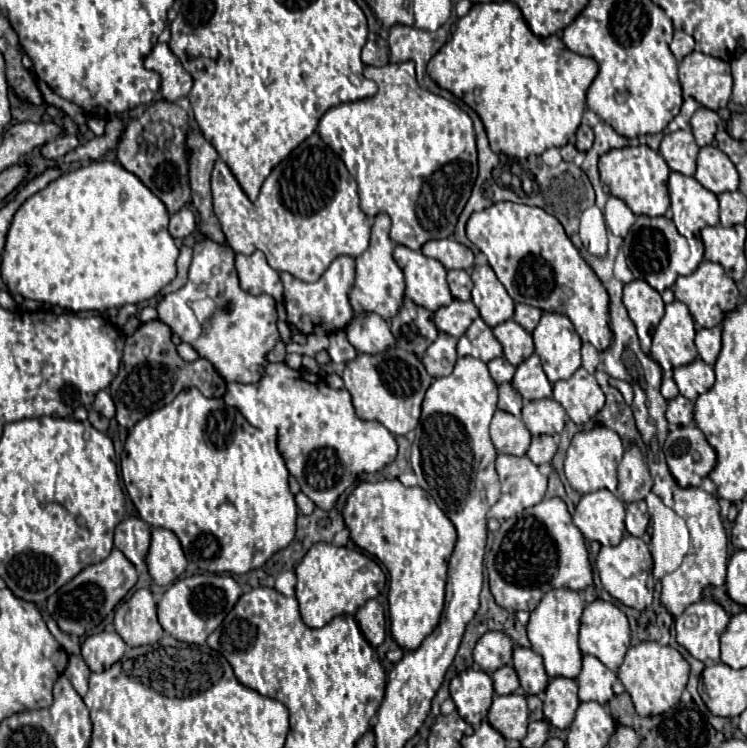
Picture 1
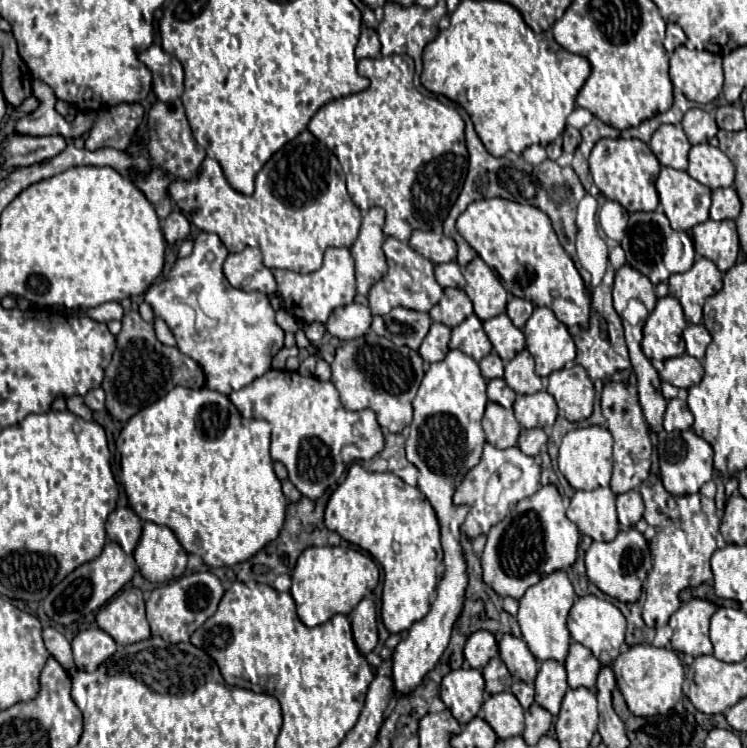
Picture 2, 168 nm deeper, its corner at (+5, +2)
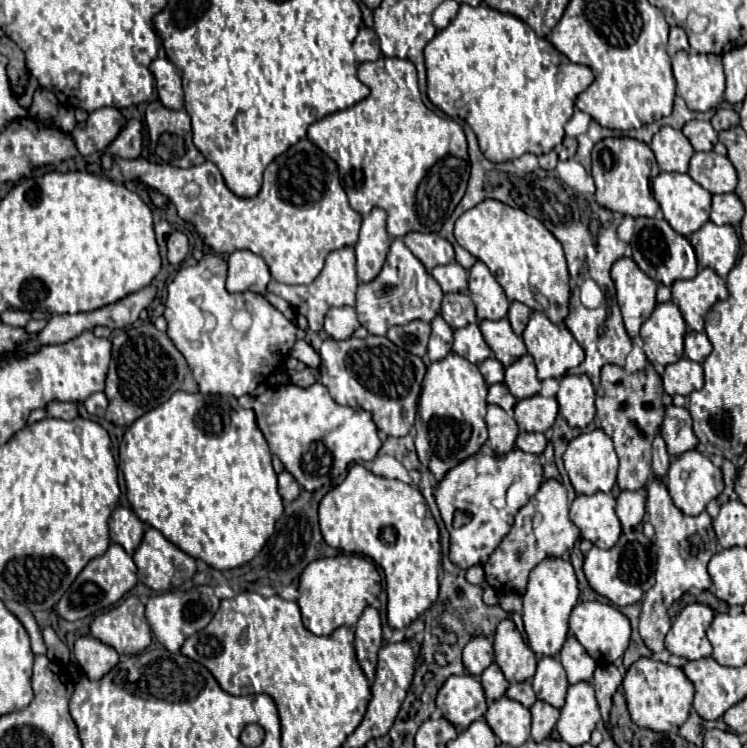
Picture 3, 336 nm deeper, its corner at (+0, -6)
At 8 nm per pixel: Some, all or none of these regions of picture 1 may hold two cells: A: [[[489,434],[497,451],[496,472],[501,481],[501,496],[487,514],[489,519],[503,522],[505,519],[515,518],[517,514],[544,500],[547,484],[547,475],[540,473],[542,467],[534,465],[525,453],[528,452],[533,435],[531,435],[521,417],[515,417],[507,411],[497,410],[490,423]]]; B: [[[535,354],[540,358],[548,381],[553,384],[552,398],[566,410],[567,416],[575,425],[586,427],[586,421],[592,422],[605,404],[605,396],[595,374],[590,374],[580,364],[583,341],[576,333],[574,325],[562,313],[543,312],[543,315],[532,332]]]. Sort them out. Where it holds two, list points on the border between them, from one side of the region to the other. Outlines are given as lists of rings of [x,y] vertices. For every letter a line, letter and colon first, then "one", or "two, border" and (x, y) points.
A: two, border (497, 454), (511, 454), (524, 455)
B: two, border (581, 366), (568, 378), (557, 380), (553, 384)

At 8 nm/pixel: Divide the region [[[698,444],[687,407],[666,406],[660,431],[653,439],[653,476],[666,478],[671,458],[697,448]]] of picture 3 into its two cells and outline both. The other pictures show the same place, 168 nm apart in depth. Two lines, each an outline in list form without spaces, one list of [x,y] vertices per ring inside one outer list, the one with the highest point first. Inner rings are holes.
[[[666,406],[660,432],[670,458],[677,458],[677,455],[693,450],[699,444],[694,434],[692,417],[686,406]]]
[[[659,431],[653,439],[653,459],[651,467],[653,476],[663,479],[666,478],[670,463],[671,458],[668,454],[666,443],[662,439],[662,434]]]

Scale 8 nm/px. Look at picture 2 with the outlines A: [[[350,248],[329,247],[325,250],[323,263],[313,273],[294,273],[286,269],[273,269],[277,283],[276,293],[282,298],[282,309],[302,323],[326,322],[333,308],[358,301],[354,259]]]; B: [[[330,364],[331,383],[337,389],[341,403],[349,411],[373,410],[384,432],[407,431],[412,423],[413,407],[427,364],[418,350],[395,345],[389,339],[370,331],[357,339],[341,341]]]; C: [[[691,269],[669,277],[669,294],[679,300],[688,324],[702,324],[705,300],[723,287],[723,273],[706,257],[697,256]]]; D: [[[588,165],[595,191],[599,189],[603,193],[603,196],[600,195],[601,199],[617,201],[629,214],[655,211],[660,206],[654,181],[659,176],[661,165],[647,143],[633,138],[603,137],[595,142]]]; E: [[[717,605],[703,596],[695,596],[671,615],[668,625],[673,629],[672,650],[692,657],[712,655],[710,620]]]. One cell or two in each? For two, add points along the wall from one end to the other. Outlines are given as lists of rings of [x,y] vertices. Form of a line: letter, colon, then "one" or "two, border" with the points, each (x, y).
A: one
B: one
C: one
D: one
E: one

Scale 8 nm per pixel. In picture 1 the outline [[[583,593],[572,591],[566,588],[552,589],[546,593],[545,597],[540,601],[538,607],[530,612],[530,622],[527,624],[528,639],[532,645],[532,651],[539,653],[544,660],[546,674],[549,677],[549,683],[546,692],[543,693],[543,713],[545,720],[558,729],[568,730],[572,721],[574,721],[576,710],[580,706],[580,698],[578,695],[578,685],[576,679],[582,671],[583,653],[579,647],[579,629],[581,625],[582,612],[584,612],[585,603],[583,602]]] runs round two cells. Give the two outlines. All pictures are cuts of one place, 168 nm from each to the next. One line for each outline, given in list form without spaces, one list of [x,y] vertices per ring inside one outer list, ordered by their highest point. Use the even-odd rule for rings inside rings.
[[[566,588],[552,589],[546,593],[538,607],[530,612],[530,622],[527,624],[528,639],[532,651],[542,656],[549,680],[557,677],[576,680],[582,671],[583,653],[579,647],[579,629],[585,608],[582,594]]]
[[[557,677],[549,680],[542,696],[545,720],[555,728],[568,730],[580,706],[578,691],[574,679]]]

